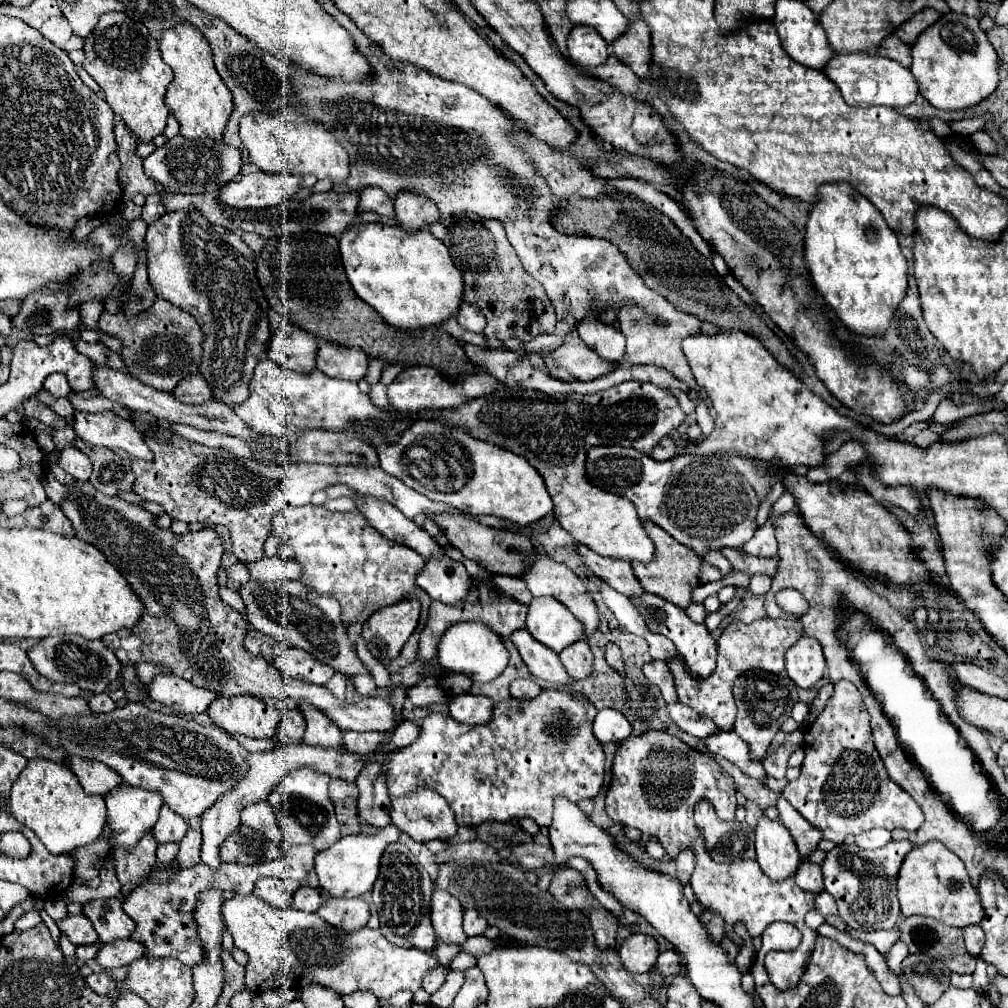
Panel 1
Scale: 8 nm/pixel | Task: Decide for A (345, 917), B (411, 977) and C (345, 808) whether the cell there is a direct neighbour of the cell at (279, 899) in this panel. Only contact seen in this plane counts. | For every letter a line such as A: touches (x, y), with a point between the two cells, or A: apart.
A: apart
B: touches (267, 902)
C: apart

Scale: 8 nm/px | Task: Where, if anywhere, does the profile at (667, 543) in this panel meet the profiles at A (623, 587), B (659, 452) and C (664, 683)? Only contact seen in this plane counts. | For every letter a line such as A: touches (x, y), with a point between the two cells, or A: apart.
A: touches (636, 578)
B: apart
C: apart

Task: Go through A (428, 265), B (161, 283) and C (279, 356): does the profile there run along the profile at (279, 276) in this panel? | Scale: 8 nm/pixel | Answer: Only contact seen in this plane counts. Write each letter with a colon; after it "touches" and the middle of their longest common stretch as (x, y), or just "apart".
A: touches (371, 304)
B: touches (259, 284)
C: touches (303, 329)

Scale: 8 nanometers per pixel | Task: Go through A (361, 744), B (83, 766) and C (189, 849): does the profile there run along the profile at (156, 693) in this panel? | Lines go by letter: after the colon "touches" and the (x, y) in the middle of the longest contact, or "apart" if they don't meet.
A: apart
B: apart
C: apart

